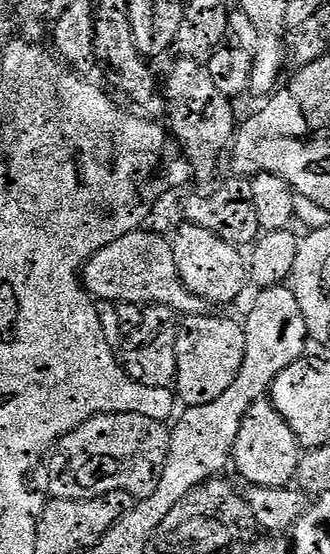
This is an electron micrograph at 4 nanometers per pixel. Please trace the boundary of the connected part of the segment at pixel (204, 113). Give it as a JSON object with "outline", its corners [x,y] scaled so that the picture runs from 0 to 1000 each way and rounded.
{"outline":[[[558,103],[515,126],[503,148],[497,141],[497,177],[503,170],[503,206],[515,211],[509,235],[524,255],[545,265],[591,323],[624,329],[661,307],[673,276],[700,269],[715,240],[709,199],[700,179],[655,159],[655,150],[621,117]]]}

